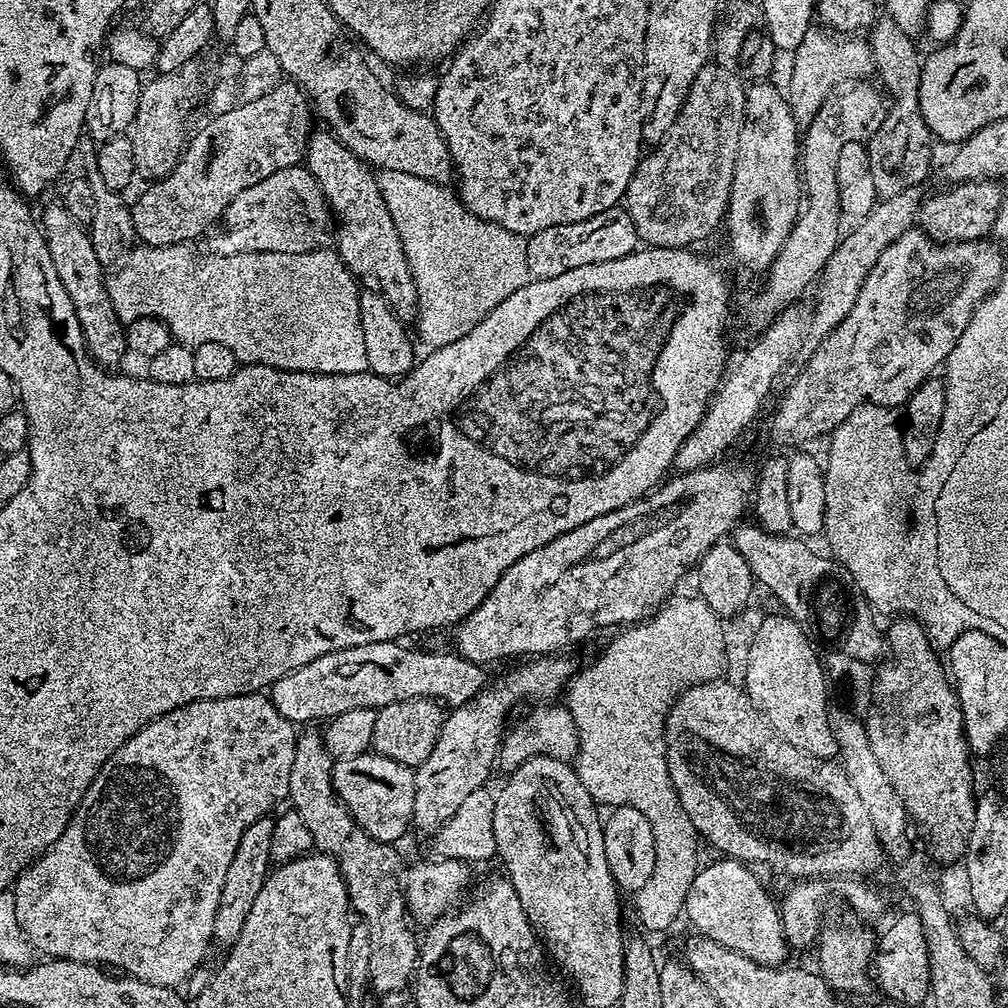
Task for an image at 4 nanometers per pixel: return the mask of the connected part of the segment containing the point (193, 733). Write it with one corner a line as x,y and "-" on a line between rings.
258,692
234,698
195,700
178,710
170,710
170,714
151,720
104,763
81,798
80,807
73,812
72,821
58,842
54,842
40,859
30,865
11,889
18,913
18,926
22,926
33,949
37,953
44,952
40,954
54,960
73,960
97,966
113,964
114,967
121,968
116,970
134,980
145,980
167,988
180,986
203,962
204,955
208,952
208,943
213,943
214,920
218,914
222,888
226,886
226,872
230,870
230,862
234,862
234,854
238,850
238,842
242,842
242,834
246,834
246,826
269,815
273,811
271,808
288,796
297,739
297,725
284,718
267,695

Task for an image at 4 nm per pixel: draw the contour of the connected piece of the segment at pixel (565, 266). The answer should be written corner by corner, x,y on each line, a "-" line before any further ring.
624,206
594,214
594,218
586,218
582,222
546,226
546,230
538,230
527,241
531,275
542,280
558,278
566,274
566,270
578,270
578,266
626,258
641,247
640,236
642,240
641,229
640,232
636,229
635,218

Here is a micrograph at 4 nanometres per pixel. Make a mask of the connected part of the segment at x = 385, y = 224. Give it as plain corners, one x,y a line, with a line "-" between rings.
328,130
323,131
317,131
308,144
306,167
319,181
332,210
344,218
344,225
338,228
338,255
353,276
369,276
377,280
379,291
383,292
400,317
415,317
418,312
416,277
408,264
404,240
398,232
396,218
388,208
384,188
376,181
377,173
367,160
353,154
339,136

